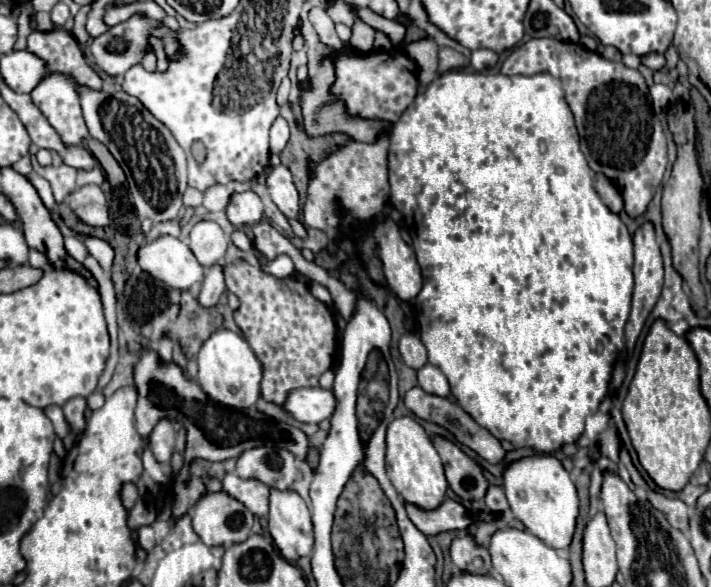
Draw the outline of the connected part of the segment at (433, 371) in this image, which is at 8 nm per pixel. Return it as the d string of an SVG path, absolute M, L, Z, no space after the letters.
M426 364L424 368L418 370L418 384L428 394L436 394L436 396L448 396L450 394L446 376L432 364Z

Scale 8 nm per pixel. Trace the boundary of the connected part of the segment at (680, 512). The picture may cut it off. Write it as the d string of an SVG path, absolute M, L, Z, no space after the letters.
M648 490L648 500L652 502L652 506L656 510L660 510L668 518L672 528L682 530L682 532L688 530L688 506L682 500L666 498L666 496L652 492L652 490Z

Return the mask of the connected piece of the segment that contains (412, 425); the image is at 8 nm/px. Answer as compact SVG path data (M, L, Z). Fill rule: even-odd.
M410 416L396 418L386 434L386 472L398 494L418 508L438 508L448 492L448 480L436 448L426 430Z

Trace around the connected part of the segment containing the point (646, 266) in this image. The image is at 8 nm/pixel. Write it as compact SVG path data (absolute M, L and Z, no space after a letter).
M644 224L642 228L636 230L634 234L634 296L632 296L632 312L630 312L630 322L626 326L626 348L632 348L642 332L642 326L656 306L660 292L662 292L662 256L660 256L660 246L656 244L654 238L654 228L652 224Z

